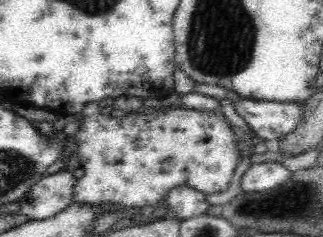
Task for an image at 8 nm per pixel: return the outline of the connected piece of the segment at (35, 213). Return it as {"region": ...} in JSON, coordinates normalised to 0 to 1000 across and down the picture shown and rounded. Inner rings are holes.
{"region":[[[192,709],[118,759],[87,814],[50,848],[50,895],[80,911],[80,932],[124,932],[204,882],[226,848],[229,785],[241,755],[226,726]]]}

